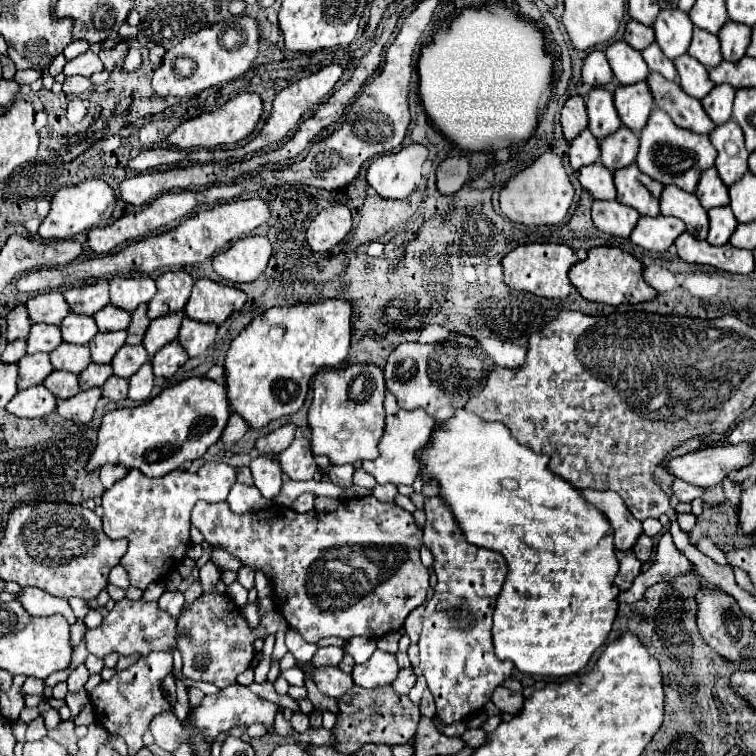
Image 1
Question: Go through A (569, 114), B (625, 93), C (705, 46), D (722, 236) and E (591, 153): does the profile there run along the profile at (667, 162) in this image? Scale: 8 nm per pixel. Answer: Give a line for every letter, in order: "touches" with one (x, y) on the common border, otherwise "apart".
A: apart
B: touches (647, 120)
C: apart
D: apart
E: apart

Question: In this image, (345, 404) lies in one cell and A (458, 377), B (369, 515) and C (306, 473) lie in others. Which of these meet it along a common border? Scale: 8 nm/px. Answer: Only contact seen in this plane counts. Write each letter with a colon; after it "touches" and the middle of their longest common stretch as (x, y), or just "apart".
A: touches (384, 379)
B: apart
C: touches (310, 448)

